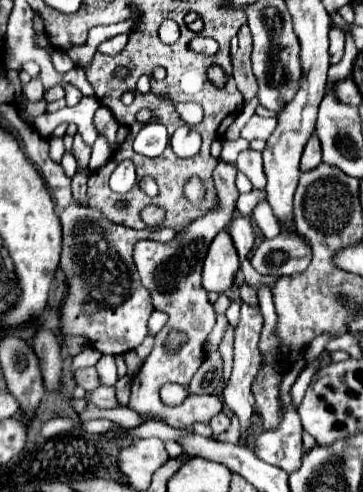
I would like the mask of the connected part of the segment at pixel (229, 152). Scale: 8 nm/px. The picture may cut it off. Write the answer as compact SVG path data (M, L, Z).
M238 138L238 140L234 140L234 142L226 142L226 140L222 140L222 160L226 160L226 162L234 162L236 158L238 158L238 154L242 152L242 150L246 150L250 144L248 144L248 140L244 140L244 138Z

